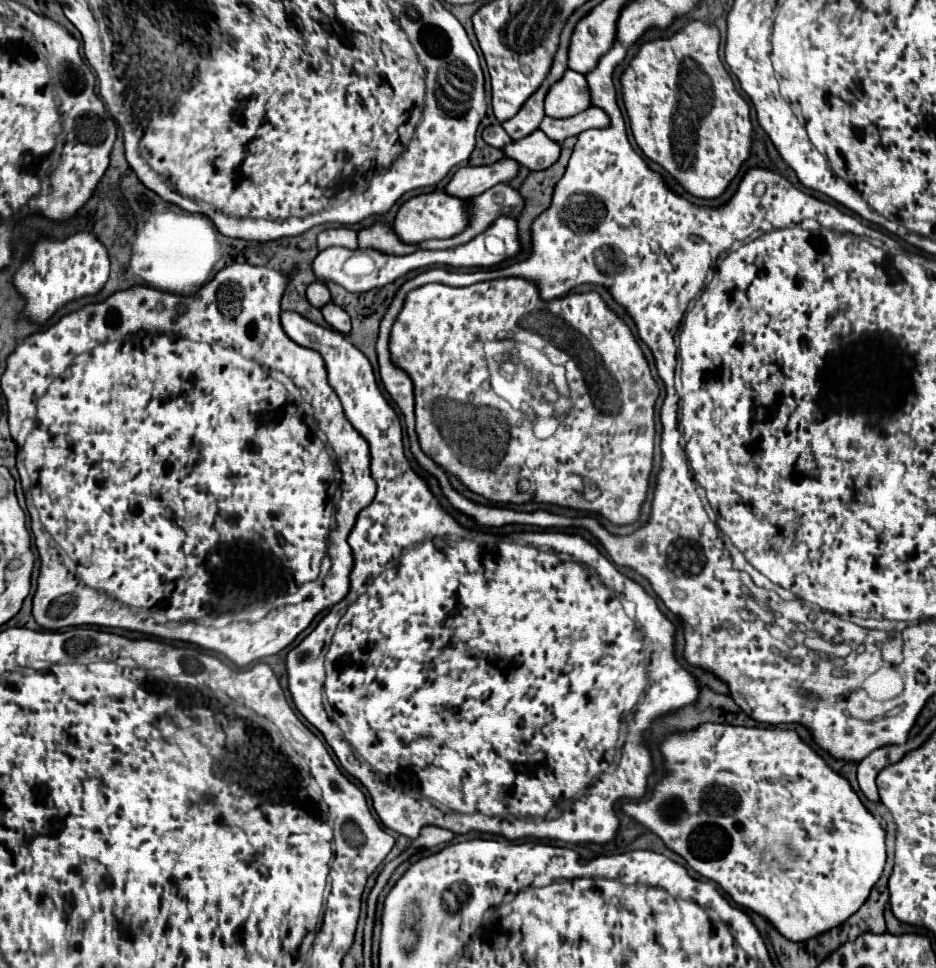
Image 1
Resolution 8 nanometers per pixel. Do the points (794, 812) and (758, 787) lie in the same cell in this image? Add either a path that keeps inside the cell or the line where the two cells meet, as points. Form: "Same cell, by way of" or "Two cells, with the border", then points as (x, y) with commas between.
Same cell, by way of (774, 804)

